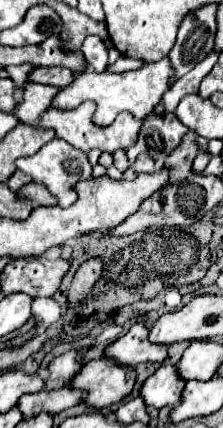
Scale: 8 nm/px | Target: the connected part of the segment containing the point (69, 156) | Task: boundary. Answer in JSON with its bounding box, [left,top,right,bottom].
[17,139,91,207]

